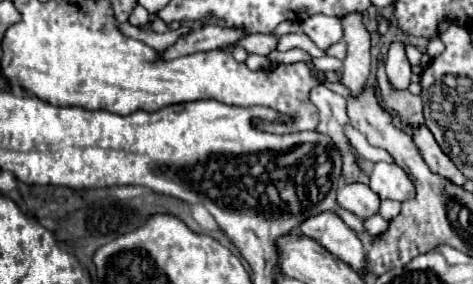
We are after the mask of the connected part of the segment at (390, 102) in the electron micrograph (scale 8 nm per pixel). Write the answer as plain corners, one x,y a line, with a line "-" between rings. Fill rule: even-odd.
382,61
378,65
378,89
380,89
380,97
382,97
384,107
392,113
398,113
402,123
408,123
410,127
414,127
416,123
424,121
422,99
418,95
412,95
410,91
394,91
386,79

